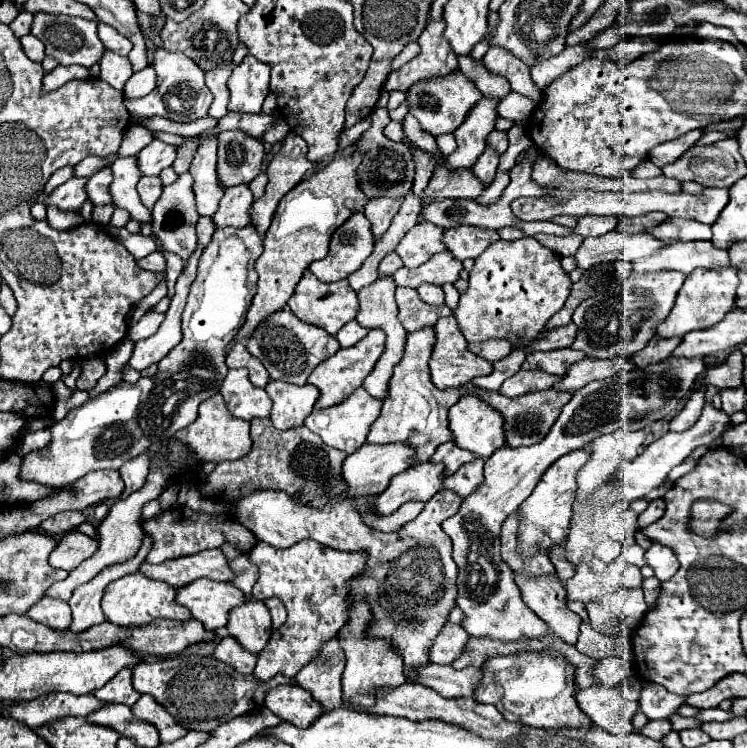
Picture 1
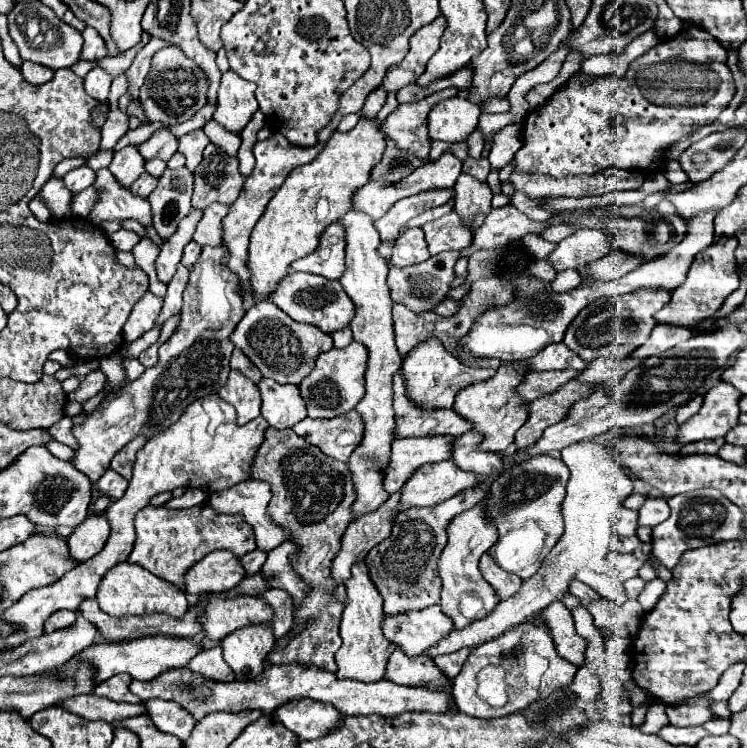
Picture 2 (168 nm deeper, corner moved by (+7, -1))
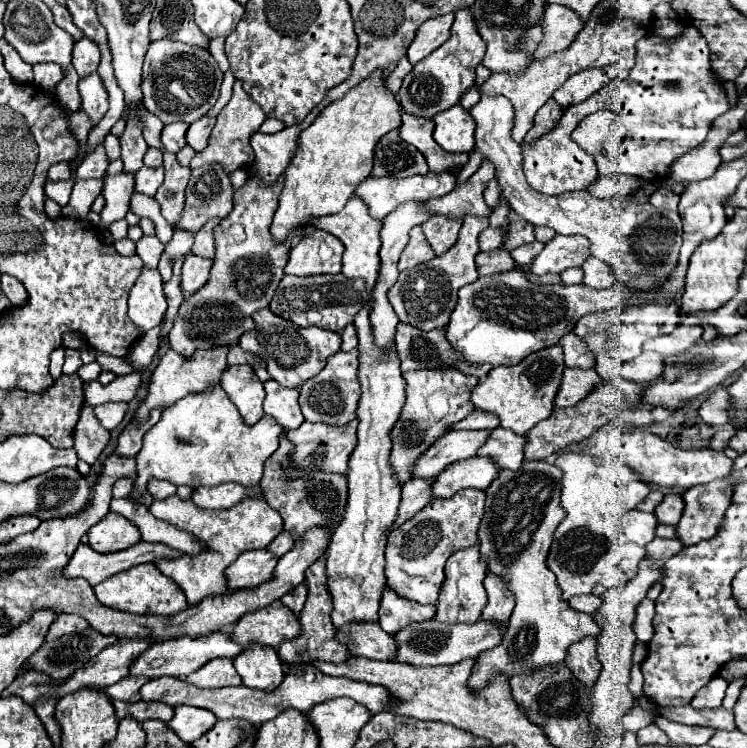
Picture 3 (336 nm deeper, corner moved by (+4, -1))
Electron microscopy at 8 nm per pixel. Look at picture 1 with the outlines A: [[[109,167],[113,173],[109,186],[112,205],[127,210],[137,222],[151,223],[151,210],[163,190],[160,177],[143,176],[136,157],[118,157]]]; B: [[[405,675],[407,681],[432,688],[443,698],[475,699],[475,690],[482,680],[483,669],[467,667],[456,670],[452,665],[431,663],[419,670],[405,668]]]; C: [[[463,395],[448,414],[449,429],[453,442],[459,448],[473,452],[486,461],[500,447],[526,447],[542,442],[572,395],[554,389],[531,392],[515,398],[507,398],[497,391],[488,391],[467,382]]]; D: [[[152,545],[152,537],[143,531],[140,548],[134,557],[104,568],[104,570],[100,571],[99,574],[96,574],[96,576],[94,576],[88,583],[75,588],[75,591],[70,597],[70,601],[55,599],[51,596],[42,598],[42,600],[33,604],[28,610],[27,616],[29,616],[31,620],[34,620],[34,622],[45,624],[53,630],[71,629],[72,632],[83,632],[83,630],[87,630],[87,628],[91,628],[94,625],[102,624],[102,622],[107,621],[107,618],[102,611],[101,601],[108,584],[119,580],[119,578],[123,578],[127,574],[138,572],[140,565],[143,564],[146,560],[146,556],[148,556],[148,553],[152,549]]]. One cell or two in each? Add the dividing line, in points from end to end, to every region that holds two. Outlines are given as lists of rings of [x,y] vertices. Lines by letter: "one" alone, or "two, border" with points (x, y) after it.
A: two, border (142, 176), (137, 181), (136, 190), (141, 202), (150, 211)
B: one
C: two, border (463, 393), (468, 392), (477, 395), (500, 414), (503, 419), (502, 428), (505, 445)
D: two, border (69, 601), (68, 605), (72, 611), (69, 628)

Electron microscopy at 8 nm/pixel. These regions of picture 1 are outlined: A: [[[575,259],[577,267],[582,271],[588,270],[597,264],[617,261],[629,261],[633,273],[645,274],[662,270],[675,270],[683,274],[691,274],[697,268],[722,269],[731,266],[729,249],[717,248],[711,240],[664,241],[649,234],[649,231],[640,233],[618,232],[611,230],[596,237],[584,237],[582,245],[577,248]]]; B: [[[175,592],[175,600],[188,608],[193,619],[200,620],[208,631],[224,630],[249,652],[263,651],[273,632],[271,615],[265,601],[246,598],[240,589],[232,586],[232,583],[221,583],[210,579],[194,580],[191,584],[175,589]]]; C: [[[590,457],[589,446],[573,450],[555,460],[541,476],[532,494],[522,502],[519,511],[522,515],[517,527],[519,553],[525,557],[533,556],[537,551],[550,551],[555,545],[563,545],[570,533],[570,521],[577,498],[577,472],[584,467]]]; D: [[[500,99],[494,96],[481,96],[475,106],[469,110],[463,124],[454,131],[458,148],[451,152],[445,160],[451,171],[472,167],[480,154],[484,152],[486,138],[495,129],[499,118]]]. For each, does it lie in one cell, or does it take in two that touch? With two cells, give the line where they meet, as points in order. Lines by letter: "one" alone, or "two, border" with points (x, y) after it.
A: two, border (670, 242), (659, 251), (630, 262)
B: two, border (246, 598), (244, 602), (234, 606), (227, 613), (224, 629)
C: one
D: one

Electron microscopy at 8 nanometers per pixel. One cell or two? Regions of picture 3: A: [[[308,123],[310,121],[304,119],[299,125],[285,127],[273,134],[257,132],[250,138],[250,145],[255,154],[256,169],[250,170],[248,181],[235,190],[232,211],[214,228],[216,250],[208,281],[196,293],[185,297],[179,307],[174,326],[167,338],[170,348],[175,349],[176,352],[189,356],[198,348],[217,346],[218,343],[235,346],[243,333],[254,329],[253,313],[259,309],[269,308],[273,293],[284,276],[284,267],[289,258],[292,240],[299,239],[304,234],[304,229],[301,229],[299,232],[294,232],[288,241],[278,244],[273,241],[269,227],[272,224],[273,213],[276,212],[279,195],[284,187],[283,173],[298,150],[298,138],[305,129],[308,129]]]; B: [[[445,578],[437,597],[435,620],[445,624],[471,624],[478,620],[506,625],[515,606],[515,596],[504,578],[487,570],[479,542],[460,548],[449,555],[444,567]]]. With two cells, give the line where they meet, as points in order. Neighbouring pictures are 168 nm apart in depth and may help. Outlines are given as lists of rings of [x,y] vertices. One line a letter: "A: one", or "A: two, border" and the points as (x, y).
A: two, border (250, 175), (256, 175), (267, 183), (273, 182), (279, 177), (281, 178)
B: two, border (487, 570), (482, 581), (486, 594), (486, 603), (482, 609), (481, 619)

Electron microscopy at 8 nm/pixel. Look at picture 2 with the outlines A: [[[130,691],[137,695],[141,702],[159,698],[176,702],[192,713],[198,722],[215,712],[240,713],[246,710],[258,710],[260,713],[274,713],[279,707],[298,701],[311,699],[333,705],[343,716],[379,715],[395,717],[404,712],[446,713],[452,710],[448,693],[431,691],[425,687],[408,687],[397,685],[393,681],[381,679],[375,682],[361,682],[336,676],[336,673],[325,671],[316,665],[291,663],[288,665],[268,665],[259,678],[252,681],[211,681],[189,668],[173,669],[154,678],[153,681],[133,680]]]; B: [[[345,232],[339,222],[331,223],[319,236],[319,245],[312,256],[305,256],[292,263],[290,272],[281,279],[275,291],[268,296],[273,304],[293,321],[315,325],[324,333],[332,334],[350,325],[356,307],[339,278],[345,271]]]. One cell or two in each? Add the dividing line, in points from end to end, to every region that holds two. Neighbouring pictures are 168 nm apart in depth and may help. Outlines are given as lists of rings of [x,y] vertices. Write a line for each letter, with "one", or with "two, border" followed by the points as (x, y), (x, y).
A: one
B: two, border (290, 270), (310, 272), (337, 280)

